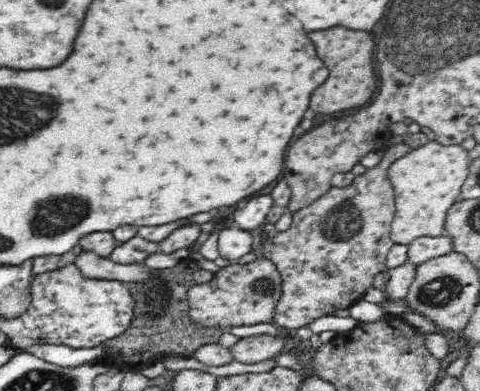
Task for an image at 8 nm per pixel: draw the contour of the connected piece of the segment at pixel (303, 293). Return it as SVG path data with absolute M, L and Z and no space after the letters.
M403 144L394 146L382 156L378 166L369 168L357 176L347 187L332 187L311 206L293 212L292 224L286 231L278 231L272 238L263 240L263 255L269 258L282 277L282 296L275 308L273 324L284 328L307 326L317 318L331 315L334 310L344 310L363 298L376 275L387 268L386 256L392 248L391 226L395 214L395 198L388 181L388 168L399 158L406 156L412 147Z

